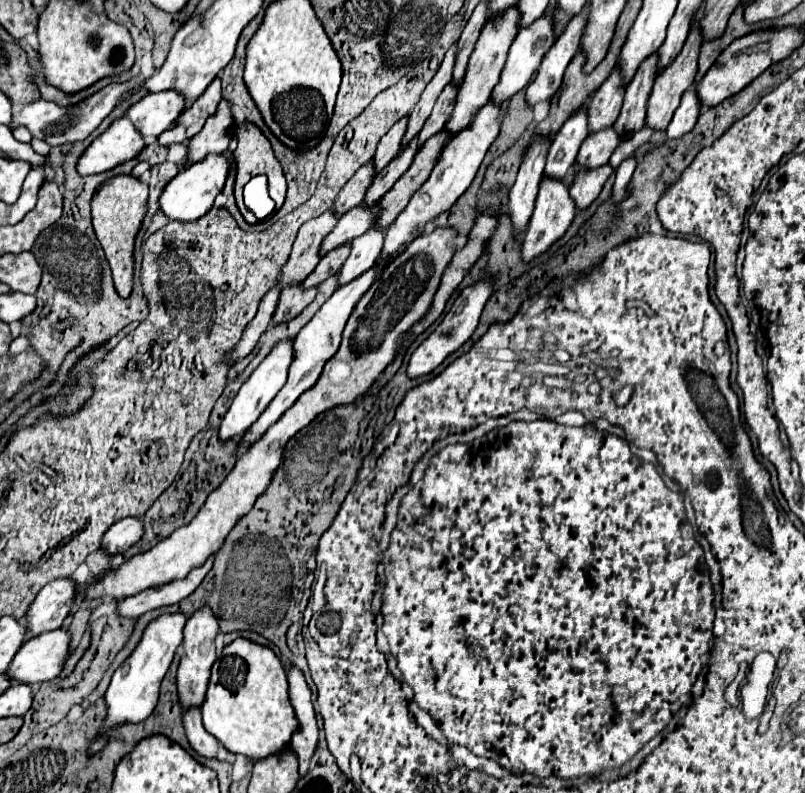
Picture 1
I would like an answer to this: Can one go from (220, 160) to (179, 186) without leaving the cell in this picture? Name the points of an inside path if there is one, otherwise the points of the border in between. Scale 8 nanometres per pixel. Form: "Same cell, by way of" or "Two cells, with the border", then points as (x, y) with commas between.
Same cell, by way of (201, 174)

